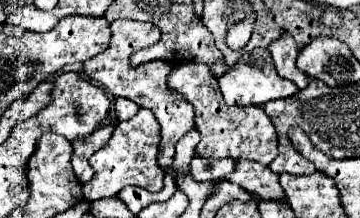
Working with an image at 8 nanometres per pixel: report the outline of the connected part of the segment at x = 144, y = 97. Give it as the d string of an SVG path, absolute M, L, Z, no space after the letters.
M118 19L110 25L112 29L112 39L110 45L104 53L96 55L94 59L84 63L84 73L102 83L102 87L106 87L114 97L126 97L130 101L134 101L138 107L150 109L160 127L162 127L162 135L160 135L160 151L158 151L158 165L170 173L172 171L172 161L174 161L174 145L176 141L186 135L192 127L194 127L194 109L190 109L188 103L184 103L184 99L178 93L172 93L166 85L166 77L172 71L172 65L166 61L148 61L148 63L140 63L136 67L130 65L130 55L136 53L142 47L150 47L154 43L158 43L160 39L160 31L158 27L154 27L154 23L138 23L138 21L130 21L130 19Z

